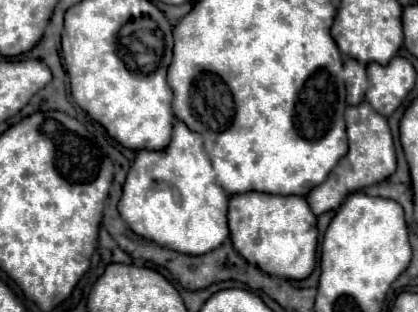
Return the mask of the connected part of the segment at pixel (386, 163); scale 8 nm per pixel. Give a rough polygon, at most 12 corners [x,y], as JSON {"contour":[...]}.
{"contour":[[344,112],[348,154],[306,196],[316,216],[396,172],[386,118]]}

